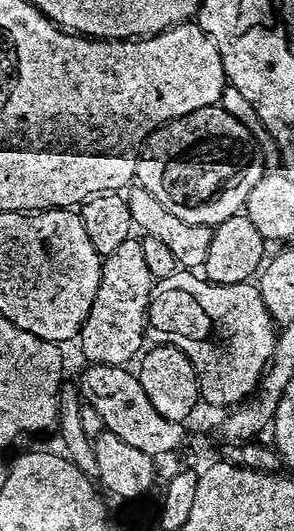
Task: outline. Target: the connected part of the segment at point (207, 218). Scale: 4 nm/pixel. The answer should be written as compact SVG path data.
M208 105L161 125L146 139L137 155L135 181L151 191L171 215L179 215L179 219L187 219L187 223L215 226L244 210L245 199L263 172L263 166L253 161L257 157L256 149L259 149L258 142L239 119L227 115L227 111L217 105Z

